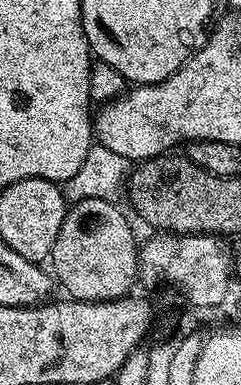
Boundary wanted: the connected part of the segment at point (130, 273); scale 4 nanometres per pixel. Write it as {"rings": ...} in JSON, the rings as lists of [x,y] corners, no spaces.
{"rings":[[[86,199],[73,202],[62,221],[62,229],[58,229],[58,241],[54,241],[54,249],[50,256],[51,274],[55,282],[68,290],[73,299],[81,299],[87,303],[102,303],[111,299],[122,299],[129,294],[132,286],[137,286],[140,270],[138,239],[128,224],[128,219],[115,207],[111,199]]]}

